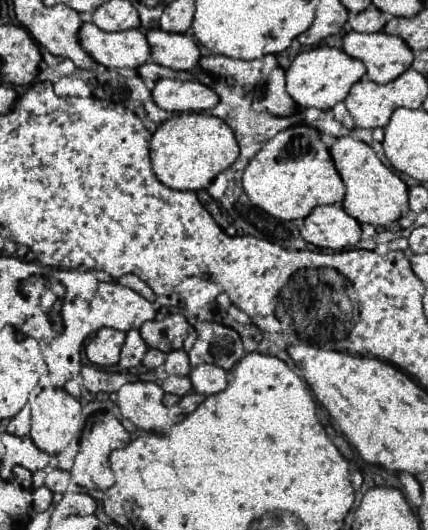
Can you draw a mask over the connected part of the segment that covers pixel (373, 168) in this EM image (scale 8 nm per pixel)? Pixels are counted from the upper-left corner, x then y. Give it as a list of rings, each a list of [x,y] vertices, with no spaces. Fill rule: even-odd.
[[[352,135],[336,137],[336,141],[330,147],[330,157],[332,157],[332,163],[338,171],[338,175],[344,181],[346,193],[342,199],[342,207],[350,217],[354,217],[358,223],[372,223],[378,227],[388,227],[404,213],[404,209],[408,207],[406,185],[396,173],[392,173],[376,157],[376,153],[370,145],[366,145],[364,141],[356,139]]]

